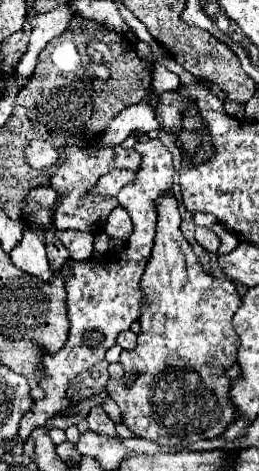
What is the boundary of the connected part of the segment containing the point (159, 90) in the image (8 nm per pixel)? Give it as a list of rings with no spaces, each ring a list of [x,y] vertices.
[[[154,64],[154,72],[152,72],[152,88],[156,94],[164,94],[168,90],[176,90],[180,86],[180,80],[176,74],[168,72],[164,66]]]

